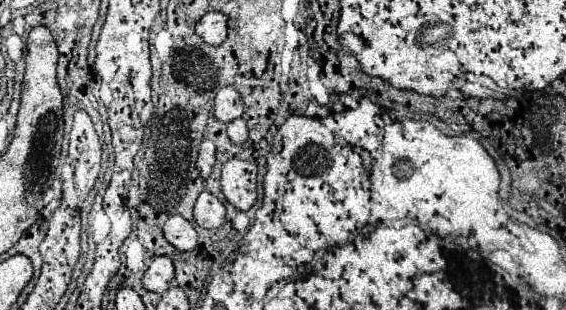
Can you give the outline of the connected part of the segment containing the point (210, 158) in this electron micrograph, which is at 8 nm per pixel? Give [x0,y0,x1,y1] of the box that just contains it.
[197,140,215,178]

